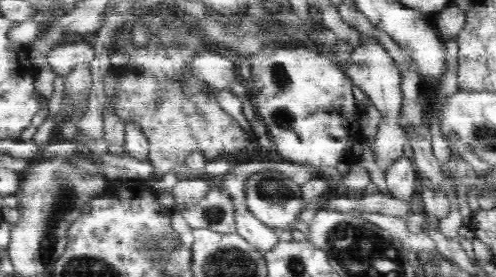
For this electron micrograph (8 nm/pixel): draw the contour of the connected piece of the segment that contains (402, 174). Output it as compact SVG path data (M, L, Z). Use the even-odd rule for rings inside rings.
M401 156L384 172L387 188L392 197L404 201L415 198L420 186L420 176L411 158Z

